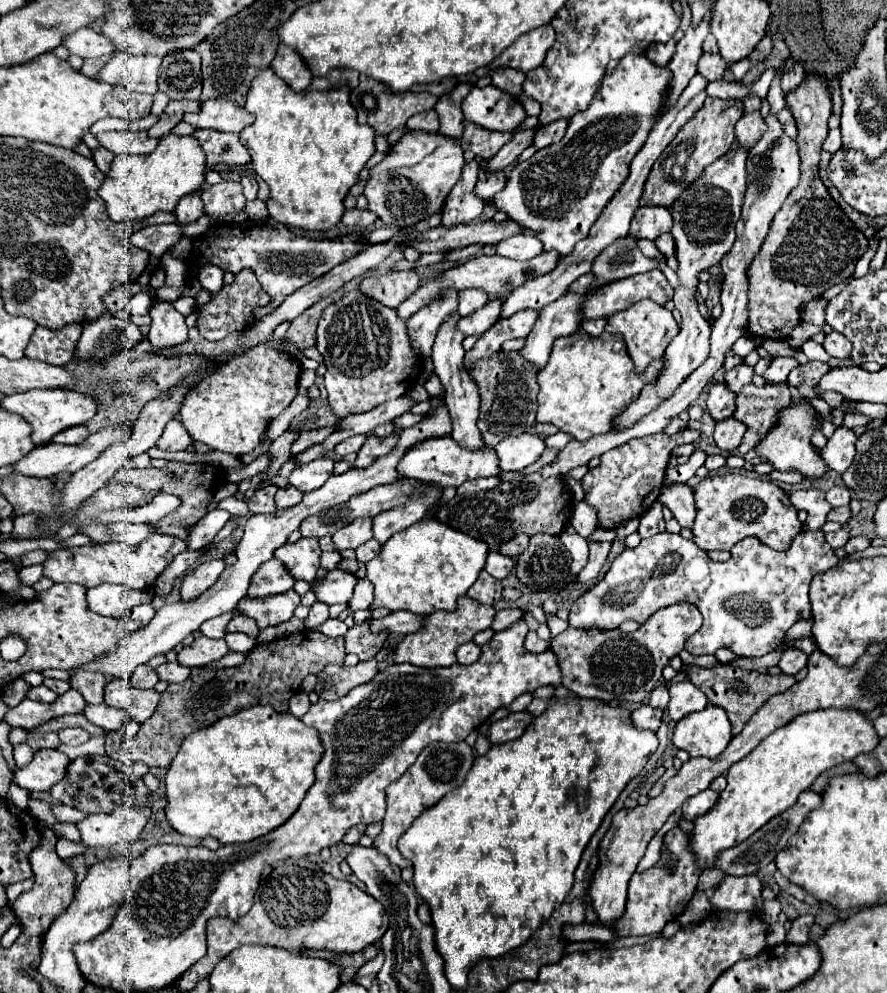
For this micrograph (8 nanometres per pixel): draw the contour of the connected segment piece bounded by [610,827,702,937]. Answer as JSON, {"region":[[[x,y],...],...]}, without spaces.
{"region":[[[680,827],[668,831],[664,835],[664,849],[672,855],[672,863],[658,861],[650,869],[642,873],[634,873],[628,885],[628,901],[626,911],[620,919],[616,919],[610,929],[616,933],[616,937],[632,937],[632,935],[652,935],[660,933],[668,921],[674,921],[688,901],[692,899],[696,891],[698,877],[702,869],[696,869],[696,859],[692,857],[692,851],[686,847],[690,841],[690,833],[684,833]]]}

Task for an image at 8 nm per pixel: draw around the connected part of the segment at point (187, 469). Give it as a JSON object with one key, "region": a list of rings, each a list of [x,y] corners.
{"region":[[[170,461],[166,467],[162,469],[154,469],[154,467],[146,467],[146,469],[120,469],[112,481],[116,483],[124,483],[124,485],[136,485],[138,489],[150,491],[150,493],[170,493],[180,497],[180,509],[174,509],[172,513],[168,513],[168,517],[162,517],[160,521],[152,523],[152,527],[156,529],[156,533],[166,533],[166,535],[174,535],[180,537],[182,541],[188,539],[188,529],[192,525],[196,525],[196,521],[200,521],[206,511],[208,505],[216,493],[216,489],[226,481],[226,471],[222,467],[210,465],[210,463],[180,463],[180,461]]]}

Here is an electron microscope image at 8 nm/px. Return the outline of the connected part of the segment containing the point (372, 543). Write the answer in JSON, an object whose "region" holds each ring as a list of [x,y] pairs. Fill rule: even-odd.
{"region":[[[370,539],[370,541],[366,541],[364,545],[356,547],[354,551],[356,551],[356,559],[358,559],[360,563],[368,563],[368,561],[372,561],[372,559],[380,553],[380,549],[382,549],[382,545],[380,545],[376,539]]]}

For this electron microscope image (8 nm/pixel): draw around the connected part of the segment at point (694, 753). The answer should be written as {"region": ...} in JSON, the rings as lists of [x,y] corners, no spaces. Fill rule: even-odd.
{"region":[[[716,705],[682,717],[672,735],[674,747],[688,751],[690,757],[716,757],[726,749],[730,739],[730,721],[724,709]]]}

